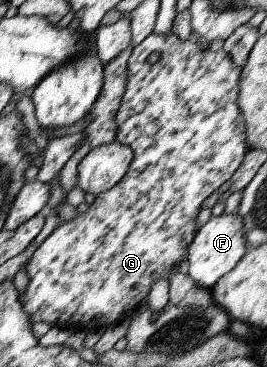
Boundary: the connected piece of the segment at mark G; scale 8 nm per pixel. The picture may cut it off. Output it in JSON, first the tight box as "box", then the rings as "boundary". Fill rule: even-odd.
{"box":[19,32,248,331],"boundary":[[[151,32],[139,45],[130,51],[127,62],[127,83],[125,93],[122,95],[120,106],[114,115],[116,121],[116,140],[128,145],[133,150],[134,156],[125,175],[113,187],[110,187],[101,195],[96,195],[93,203],[87,211],[79,212],[74,219],[61,220],[59,225],[47,236],[47,239],[33,252],[27,264],[27,277],[29,282],[22,291],[19,299],[23,311],[35,322],[45,322],[51,327],[67,326],[87,328],[90,331],[105,330],[107,326],[121,323],[124,319],[131,319],[139,303],[143,303],[151,291],[151,285],[157,279],[169,279],[176,272],[182,260],[186,259],[189,246],[195,239],[197,228],[197,215],[201,211],[203,201],[214,191],[217,191],[225,181],[230,180],[239,169],[245,154],[248,152],[246,140],[246,121],[243,112],[237,105],[240,92],[240,75],[243,67],[236,66],[229,54],[221,48],[212,51],[209,48],[202,49],[194,38],[181,40],[175,33],[159,35]],[[159,52],[159,59],[155,63],[149,63],[149,55]]]}

